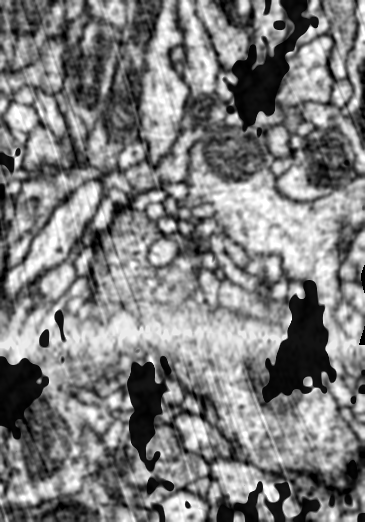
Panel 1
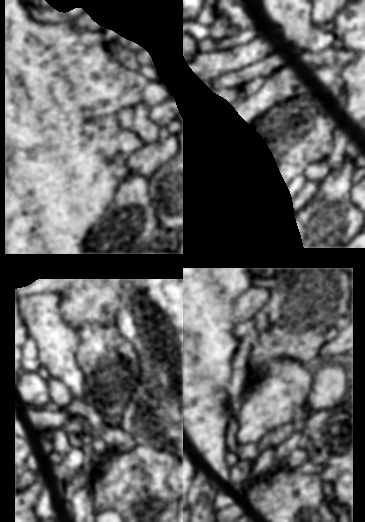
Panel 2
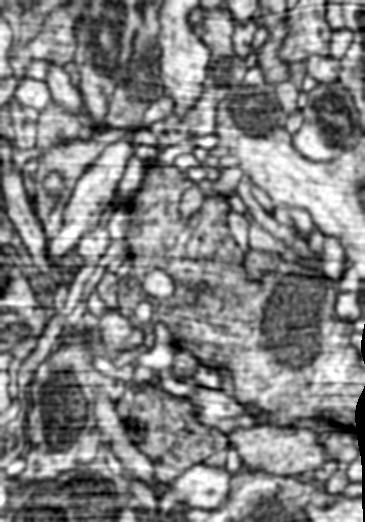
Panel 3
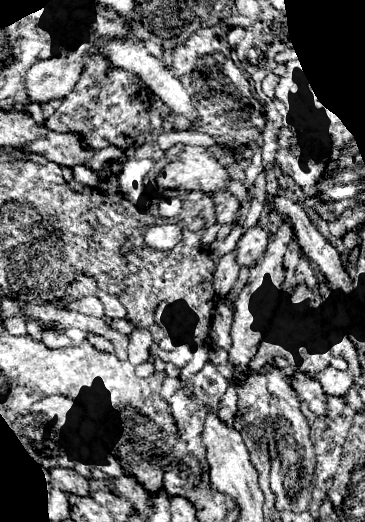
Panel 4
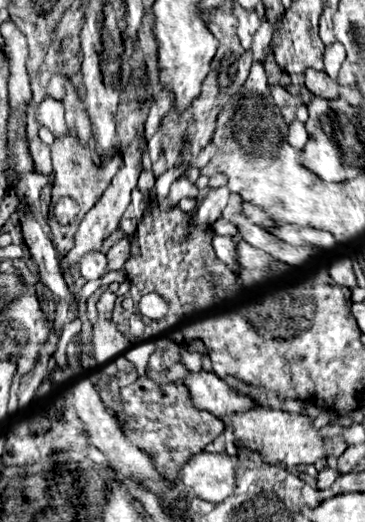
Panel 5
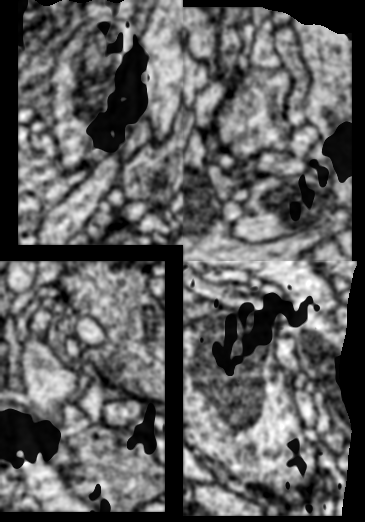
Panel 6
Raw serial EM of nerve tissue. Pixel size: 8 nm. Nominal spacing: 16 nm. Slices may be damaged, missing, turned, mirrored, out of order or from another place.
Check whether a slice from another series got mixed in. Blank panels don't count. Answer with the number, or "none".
2

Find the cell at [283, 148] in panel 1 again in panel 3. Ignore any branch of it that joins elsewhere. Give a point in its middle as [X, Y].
[288, 93]

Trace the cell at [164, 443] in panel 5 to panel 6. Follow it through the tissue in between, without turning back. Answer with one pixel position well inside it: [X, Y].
[122, 472]

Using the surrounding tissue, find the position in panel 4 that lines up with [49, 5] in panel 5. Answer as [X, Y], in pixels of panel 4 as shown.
[356, 477]

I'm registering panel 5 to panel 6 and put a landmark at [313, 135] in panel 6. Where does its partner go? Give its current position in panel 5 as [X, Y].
[341, 54]

